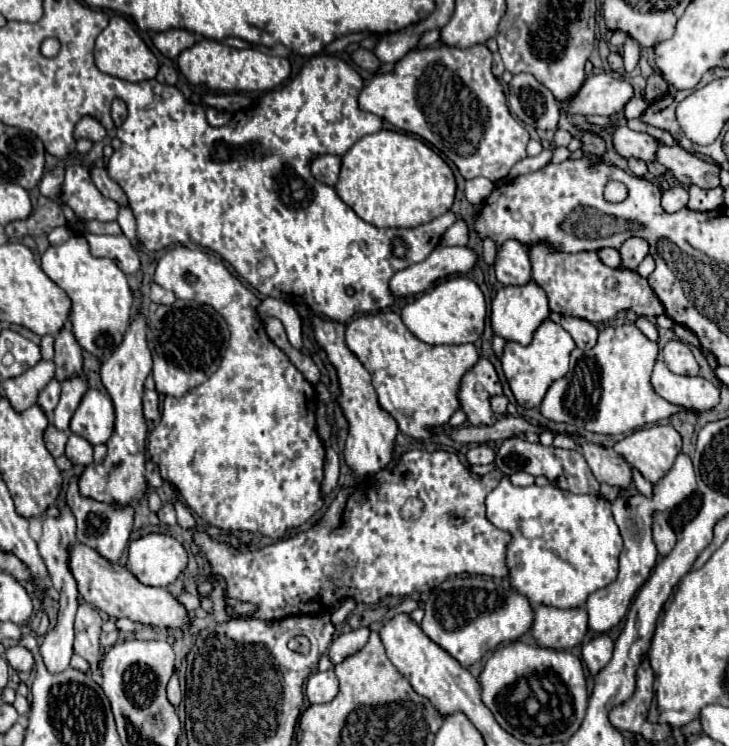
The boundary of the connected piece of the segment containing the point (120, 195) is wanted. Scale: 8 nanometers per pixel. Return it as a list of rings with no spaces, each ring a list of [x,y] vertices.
[[[93,167],[91,177],[93,177],[93,183],[97,185],[97,189],[99,189],[105,197],[117,201],[117,203],[123,205],[123,207],[129,205],[125,191],[123,191],[123,189],[121,189],[121,187],[119,187],[119,185],[117,185],[109,175],[107,175],[107,171],[105,171],[103,167]]]

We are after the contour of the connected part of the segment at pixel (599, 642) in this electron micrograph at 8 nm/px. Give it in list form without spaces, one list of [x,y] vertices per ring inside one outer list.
[[[607,635],[591,639],[583,647],[583,661],[591,677],[595,677],[613,657],[613,641]]]

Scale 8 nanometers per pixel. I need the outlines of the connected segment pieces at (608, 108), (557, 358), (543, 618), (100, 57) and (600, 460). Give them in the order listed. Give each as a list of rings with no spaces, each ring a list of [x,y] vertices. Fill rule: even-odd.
[[[609,73],[587,77],[583,89],[563,107],[567,113],[613,117],[633,99],[633,87]]]
[[[545,319],[537,331],[533,333],[533,341],[529,345],[521,345],[515,341],[507,341],[503,349],[503,373],[509,381],[509,387],[517,399],[517,403],[525,409],[537,409],[547,393],[547,389],[561,377],[567,375],[569,355],[575,349],[575,341],[571,335],[551,319]]]
[[[551,605],[535,607],[533,637],[541,647],[549,649],[573,649],[579,645],[587,633],[587,611],[577,609],[557,609]]]
[[[115,15],[109,21],[109,25],[101,31],[101,35],[97,37],[97,43],[95,43],[95,65],[103,73],[109,73],[113,77],[119,77],[119,79],[125,79],[125,81],[131,81],[131,83],[155,79],[155,75],[159,71],[157,57],[149,51],[149,47],[135,33],[135,29],[119,15]]]
[[[585,443],[583,455],[599,483],[615,485],[619,489],[627,489],[633,483],[633,467],[615,451],[609,451],[601,445]]]

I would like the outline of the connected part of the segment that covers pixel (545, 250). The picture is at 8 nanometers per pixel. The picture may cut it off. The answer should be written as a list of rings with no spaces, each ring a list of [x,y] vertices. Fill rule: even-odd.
[[[537,241],[527,247],[527,253],[533,265],[533,279],[547,293],[551,311],[581,317],[591,323],[609,321],[625,309],[643,317],[657,317],[663,313],[663,307],[659,305],[659,299],[655,297],[647,279],[643,279],[637,271],[607,267],[599,259],[597,251],[569,255],[555,249],[549,241]],[[611,279],[615,279],[617,283],[613,285]]]

